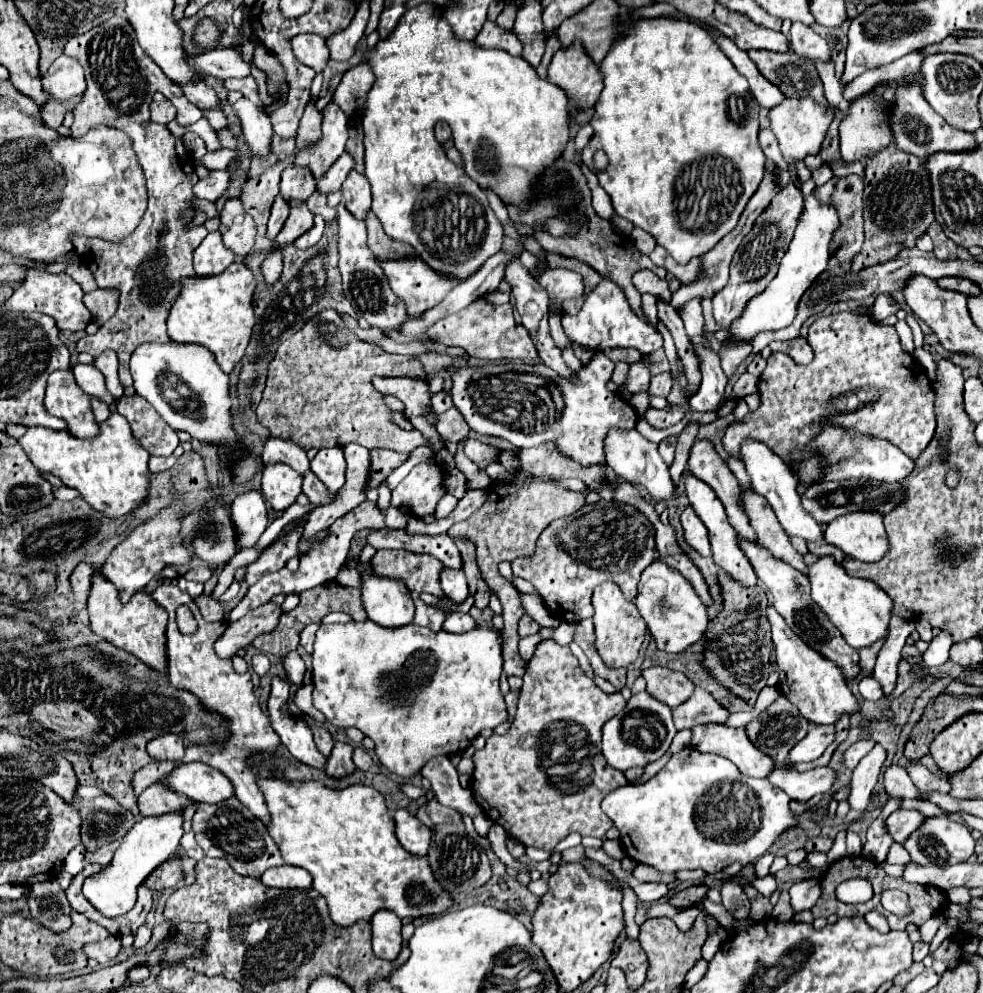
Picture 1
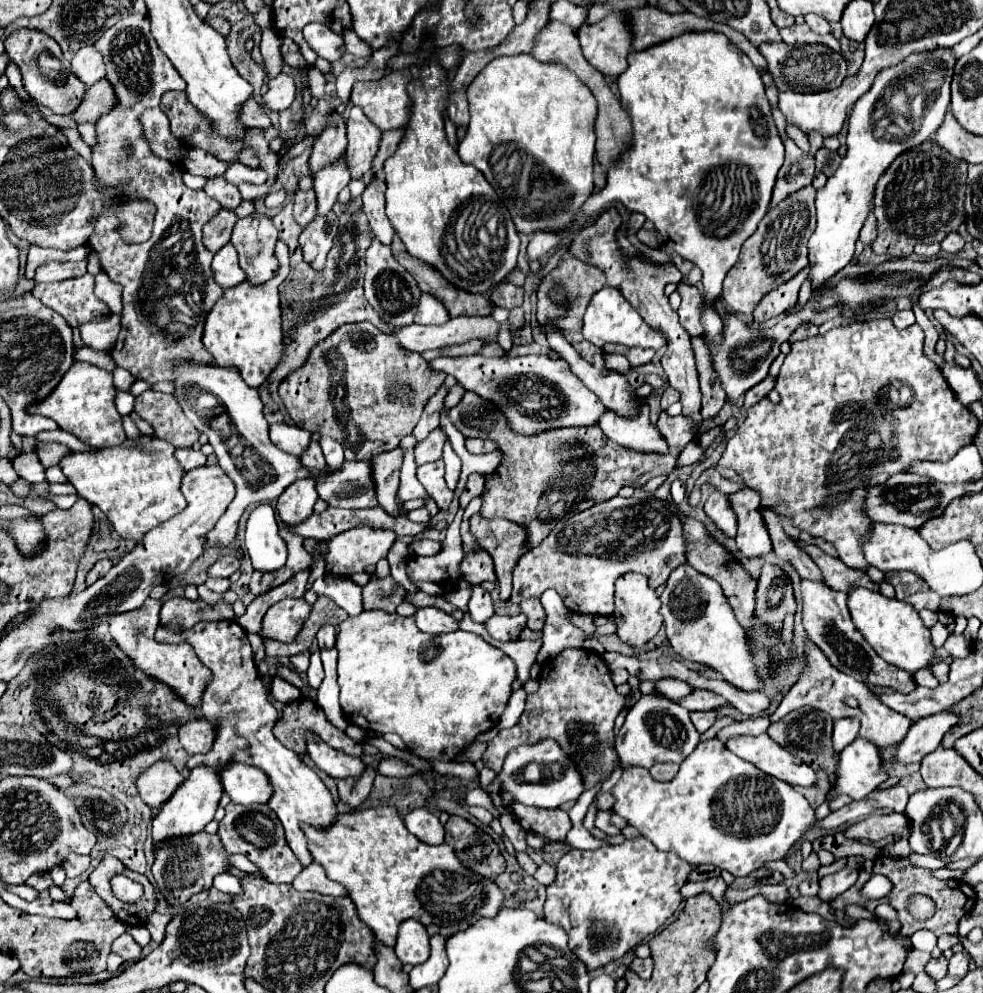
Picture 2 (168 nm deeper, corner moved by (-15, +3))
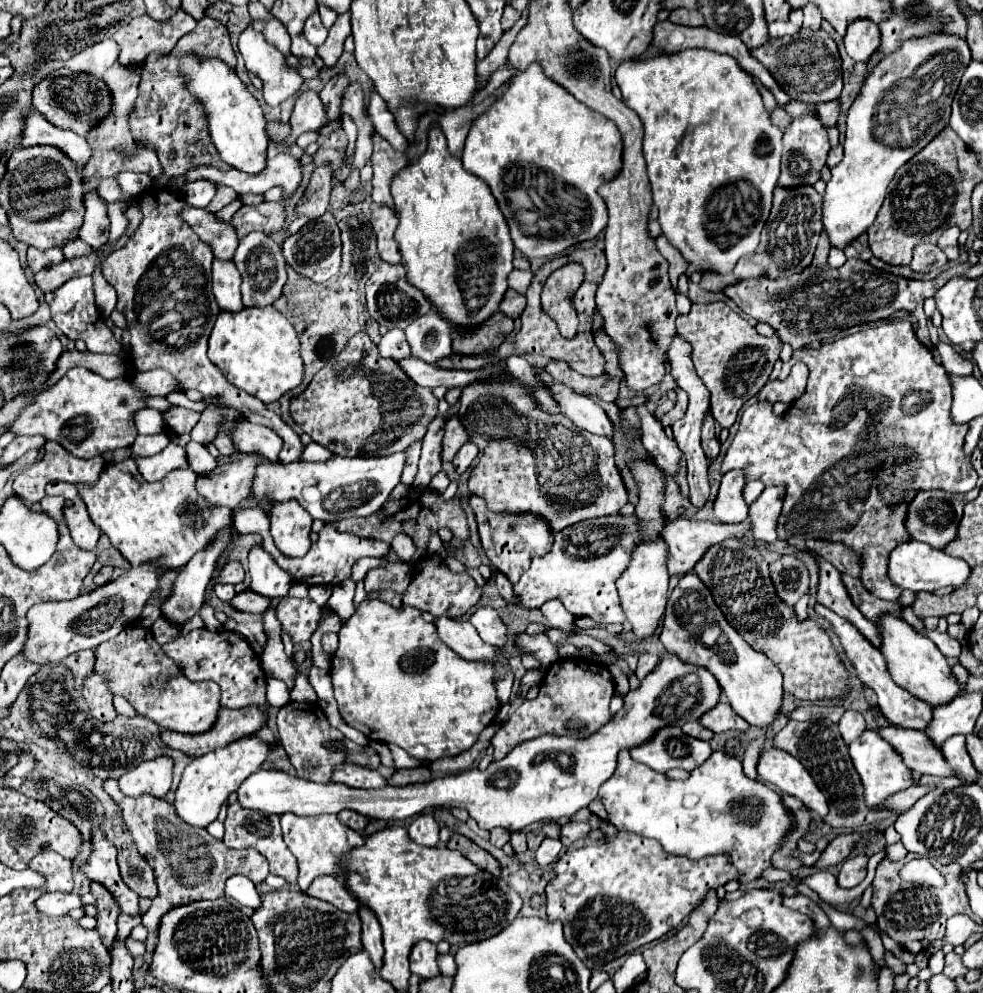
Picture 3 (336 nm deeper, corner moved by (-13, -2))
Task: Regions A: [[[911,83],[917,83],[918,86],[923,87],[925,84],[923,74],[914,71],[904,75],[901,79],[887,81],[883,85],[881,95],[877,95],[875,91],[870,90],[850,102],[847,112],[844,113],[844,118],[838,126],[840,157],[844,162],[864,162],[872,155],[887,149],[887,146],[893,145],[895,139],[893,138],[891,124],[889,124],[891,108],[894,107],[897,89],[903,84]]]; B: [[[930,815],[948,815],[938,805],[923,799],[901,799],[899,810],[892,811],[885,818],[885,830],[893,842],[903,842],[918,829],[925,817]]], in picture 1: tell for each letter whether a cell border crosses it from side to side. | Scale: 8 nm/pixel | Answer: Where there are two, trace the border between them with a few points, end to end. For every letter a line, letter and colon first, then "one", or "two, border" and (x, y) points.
A: one
B: two, border (899, 809), (915, 809), (924, 817)

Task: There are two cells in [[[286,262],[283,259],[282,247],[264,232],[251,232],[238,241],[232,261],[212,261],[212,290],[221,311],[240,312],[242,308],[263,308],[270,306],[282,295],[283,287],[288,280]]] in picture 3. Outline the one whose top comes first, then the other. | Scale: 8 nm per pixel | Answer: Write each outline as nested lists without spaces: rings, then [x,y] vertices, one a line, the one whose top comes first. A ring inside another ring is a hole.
[[[251,232],[240,239],[232,262],[237,266],[242,279],[240,292],[244,308],[270,306],[282,295],[283,287],[288,280],[282,247],[264,232]]]
[[[214,257],[211,279],[212,290],[221,311],[240,312],[244,308],[240,292],[242,279],[235,263]]]

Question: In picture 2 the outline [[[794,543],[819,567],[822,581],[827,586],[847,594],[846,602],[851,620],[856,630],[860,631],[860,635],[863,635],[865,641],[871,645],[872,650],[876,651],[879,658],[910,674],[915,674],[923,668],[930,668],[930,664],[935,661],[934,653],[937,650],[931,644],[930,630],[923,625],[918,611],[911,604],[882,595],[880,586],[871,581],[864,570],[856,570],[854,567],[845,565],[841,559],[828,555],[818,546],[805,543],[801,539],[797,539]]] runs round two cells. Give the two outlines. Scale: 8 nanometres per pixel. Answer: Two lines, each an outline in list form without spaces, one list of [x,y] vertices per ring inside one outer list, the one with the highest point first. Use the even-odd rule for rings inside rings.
[[[801,539],[794,541],[810,559],[819,567],[822,581],[835,591],[843,591],[846,594],[853,586],[866,587],[873,591],[880,591],[880,586],[871,581],[864,570],[856,570],[854,567],[845,565],[841,559],[832,557],[823,552],[821,548],[814,544],[805,543]]]
[[[853,586],[847,593],[847,607],[856,630],[860,631],[865,641],[876,651],[879,658],[890,665],[915,674],[923,668],[930,668],[937,651],[931,644],[930,630],[923,625],[918,611],[911,604],[900,599],[889,598],[880,591],[866,587]]]

